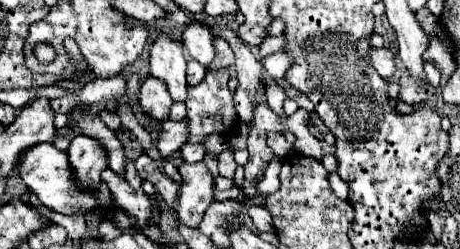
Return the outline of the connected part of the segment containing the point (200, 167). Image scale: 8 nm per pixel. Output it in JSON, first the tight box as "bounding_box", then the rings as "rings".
{"bounding_box":[178,161,214,227],"rings":[[[204,161],[182,163],[178,167],[182,175],[178,191],[178,221],[188,227],[198,227],[204,211],[214,201],[214,177]]]}

